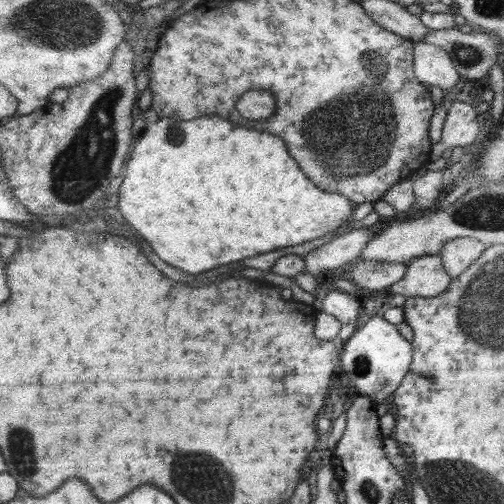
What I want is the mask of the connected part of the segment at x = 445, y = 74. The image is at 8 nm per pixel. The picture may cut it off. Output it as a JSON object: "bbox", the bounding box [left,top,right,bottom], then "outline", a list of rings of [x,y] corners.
{"bbox":[413,41,461,93],"outline":[[[422,41],[414,45],[413,71],[422,84],[438,86],[445,93],[452,90],[461,77],[443,48]]]}

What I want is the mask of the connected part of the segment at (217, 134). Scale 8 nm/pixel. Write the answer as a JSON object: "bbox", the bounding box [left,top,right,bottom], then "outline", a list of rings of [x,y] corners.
{"bbox":[117,116,355,274],"outline":[[[202,116],[196,120],[176,120],[176,118],[159,118],[158,122],[154,122],[141,131],[134,144],[132,153],[129,154],[126,162],[126,172],[122,188],[119,189],[119,200],[117,207],[122,216],[128,220],[128,224],[148,240],[148,244],[152,246],[152,250],[170,266],[180,268],[188,274],[200,274],[200,272],[208,272],[214,270],[218,266],[230,264],[230,262],[238,262],[242,258],[250,258],[250,256],[258,256],[258,254],[266,254],[272,250],[280,250],[286,246],[296,246],[296,244],[304,244],[310,240],[316,240],[320,236],[326,236],[329,232],[334,232],[339,226],[351,220],[355,205],[345,196],[334,192],[322,192],[320,188],[316,188],[310,180],[306,180],[306,174],[296,166],[296,162],[290,158],[286,144],[282,138],[272,136],[268,132],[256,132],[256,130],[248,130],[242,126],[234,126],[232,122],[220,118],[220,116]]]}

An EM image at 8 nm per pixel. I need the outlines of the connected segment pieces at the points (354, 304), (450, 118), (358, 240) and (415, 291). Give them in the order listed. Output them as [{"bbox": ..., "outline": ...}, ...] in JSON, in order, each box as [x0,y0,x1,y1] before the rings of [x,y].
[{"bbox":[322,288,364,342],"outline":[[[336,288],[328,292],[322,301],[322,311],[335,316],[341,324],[338,342],[346,342],[357,330],[357,321],[364,315],[360,308],[359,298],[348,293],[339,292]]]},{"bbox":[430,100,483,162],"outline":[[[452,100],[448,103],[441,139],[437,143],[432,143],[430,160],[434,162],[442,157],[446,148],[464,147],[472,142],[480,142],[483,135],[480,117],[470,101]]]},{"bbox":[303,226,377,278],"outline":[[[376,226],[352,229],[306,253],[303,256],[306,273],[315,278],[323,278],[327,270],[338,269],[349,262],[358,263],[362,249],[377,231]]]},{"bbox":[388,255,451,297],"outline":[[[424,255],[411,260],[406,269],[406,275],[388,290],[394,295],[405,297],[434,297],[446,291],[451,277],[442,266],[438,255]]]}]

